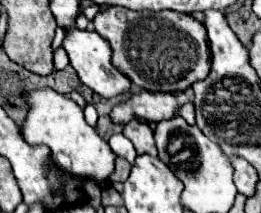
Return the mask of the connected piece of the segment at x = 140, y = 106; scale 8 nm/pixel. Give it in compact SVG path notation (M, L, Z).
M142 90L140 94L130 96L126 102L120 102L112 108L110 120L114 124L126 124L130 120L140 122L160 122L172 118L172 114L186 102L190 102L190 92L180 94L150 94Z

